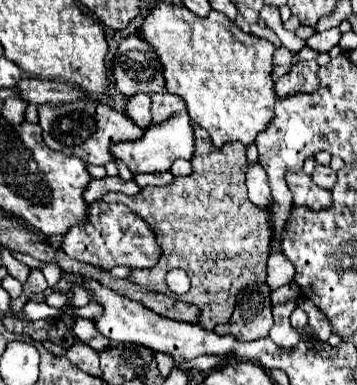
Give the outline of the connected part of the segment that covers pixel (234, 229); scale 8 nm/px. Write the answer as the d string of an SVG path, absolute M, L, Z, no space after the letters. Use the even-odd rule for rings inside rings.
M193 125L193 135L193 173L189 177L177 177L167 187L145 187L143 197L135 197L143 199L145 219L163 239L163 257L153 269L133 269L129 281L149 291L193 303L201 309L203 319L215 319L215 325L219 325L231 319L237 295L247 285L265 283L271 227L267 211L255 209L247 201L247 149L243 145L227 145L219 153L211 145L207 131L199 125ZM175 267L183 269L191 279L191 289L183 295L175 295L165 283L167 271Z

